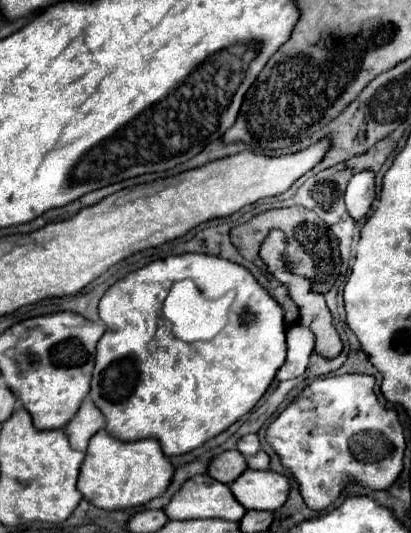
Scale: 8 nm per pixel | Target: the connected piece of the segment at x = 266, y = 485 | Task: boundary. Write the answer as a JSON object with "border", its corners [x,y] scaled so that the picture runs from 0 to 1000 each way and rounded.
{"border":[[[596,882],[557,916],[601,957],[674,957],[698,942],[703,897],[664,882]]]}

